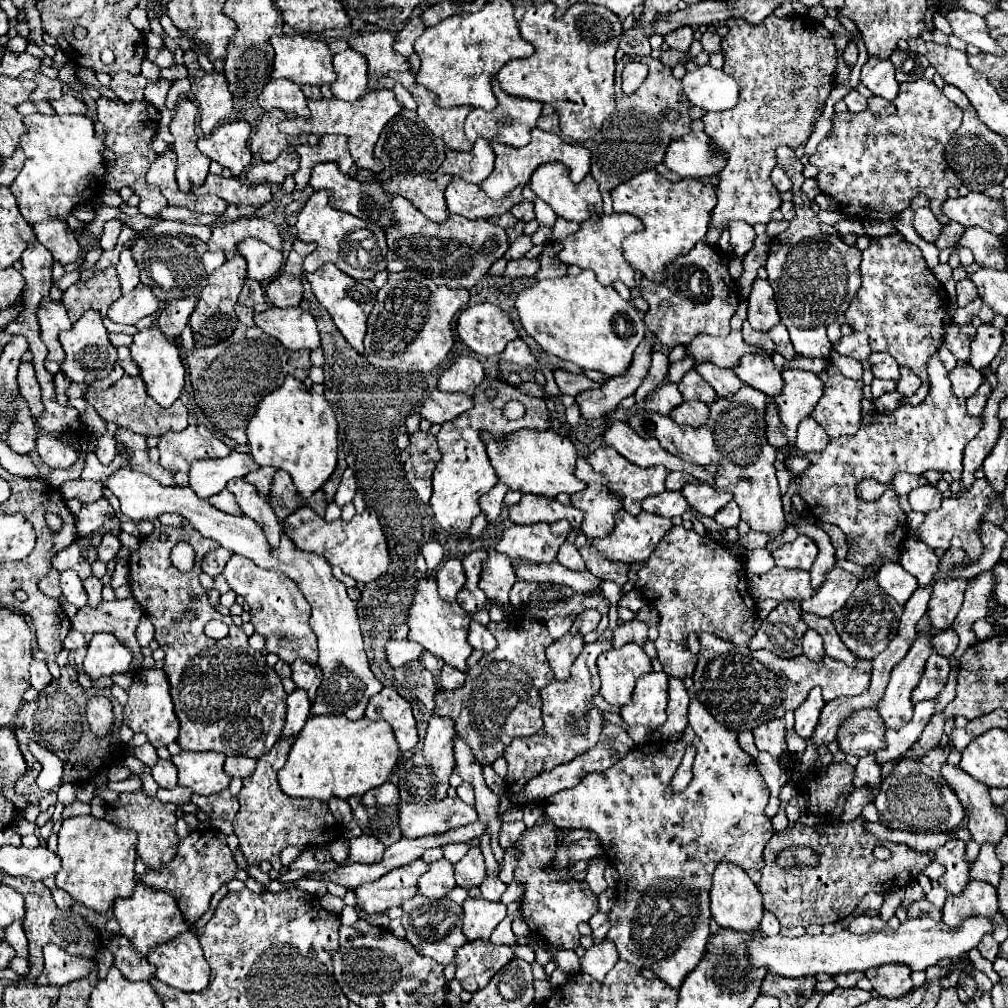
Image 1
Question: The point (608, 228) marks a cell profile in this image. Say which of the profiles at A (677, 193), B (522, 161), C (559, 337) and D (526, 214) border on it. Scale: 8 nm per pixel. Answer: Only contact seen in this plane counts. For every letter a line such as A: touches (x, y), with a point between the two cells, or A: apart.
A: touches (622, 253)
B: apart
C: touches (596, 277)
D: apart

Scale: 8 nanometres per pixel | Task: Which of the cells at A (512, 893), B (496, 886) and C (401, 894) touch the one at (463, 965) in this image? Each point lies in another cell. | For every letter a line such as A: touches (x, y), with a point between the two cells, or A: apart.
A: apart
B: apart
C: apart

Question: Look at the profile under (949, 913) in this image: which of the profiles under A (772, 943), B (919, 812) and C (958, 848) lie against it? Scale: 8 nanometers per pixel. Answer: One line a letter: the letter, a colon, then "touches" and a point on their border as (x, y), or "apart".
A: touches (964, 920)
B: apart
C: touches (962, 890)

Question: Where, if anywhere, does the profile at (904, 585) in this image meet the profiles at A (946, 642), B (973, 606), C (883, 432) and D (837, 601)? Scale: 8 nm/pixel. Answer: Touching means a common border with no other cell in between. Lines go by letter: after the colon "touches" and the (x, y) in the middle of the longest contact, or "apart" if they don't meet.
A: apart
B: apart
C: touches (890, 562)
D: apart

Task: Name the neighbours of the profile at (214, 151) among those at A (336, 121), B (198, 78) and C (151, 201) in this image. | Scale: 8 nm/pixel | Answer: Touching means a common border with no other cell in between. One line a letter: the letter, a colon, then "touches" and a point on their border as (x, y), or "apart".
A: apart
B: touches (214, 128)
C: apart

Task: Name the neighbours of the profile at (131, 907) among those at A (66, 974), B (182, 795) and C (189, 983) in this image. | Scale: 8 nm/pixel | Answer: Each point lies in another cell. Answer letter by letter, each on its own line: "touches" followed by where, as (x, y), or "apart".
A: apart
B: apart
C: touches (168, 940)

